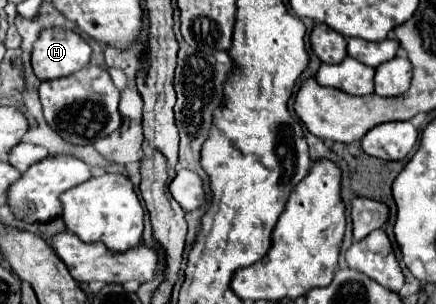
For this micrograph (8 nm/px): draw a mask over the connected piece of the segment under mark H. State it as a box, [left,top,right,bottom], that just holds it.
[31,27,91,79]

